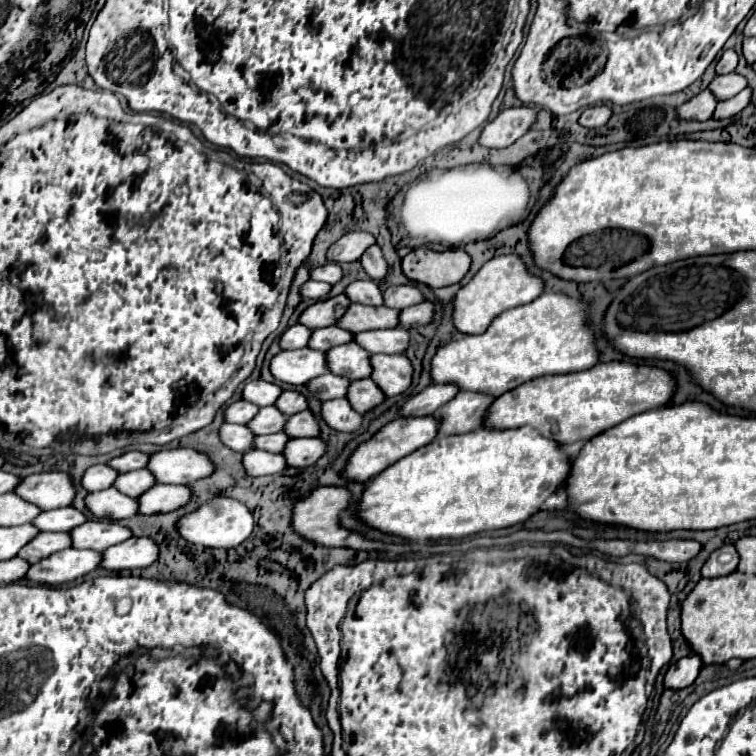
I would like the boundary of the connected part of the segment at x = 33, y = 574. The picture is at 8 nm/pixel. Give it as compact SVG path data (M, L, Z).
M69 547L31 565L31 569L27 571L27 579L45 585L61 585L87 575L89 571L97 569L101 561L103 561L103 553L95 553L93 549L81 551Z

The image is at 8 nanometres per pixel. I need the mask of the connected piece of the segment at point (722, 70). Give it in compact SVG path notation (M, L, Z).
M727 49L727 51L723 51L723 55L721 55L721 59L717 61L717 75L725 75L725 73L731 73L731 71L735 71L735 67L737 67L737 53L735 53L735 49Z

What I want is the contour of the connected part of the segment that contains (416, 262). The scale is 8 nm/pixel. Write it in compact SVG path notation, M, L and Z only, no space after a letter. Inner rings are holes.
M419 247L403 257L401 267L411 281L437 289L459 283L471 267L471 257L463 249L435 253L431 249Z

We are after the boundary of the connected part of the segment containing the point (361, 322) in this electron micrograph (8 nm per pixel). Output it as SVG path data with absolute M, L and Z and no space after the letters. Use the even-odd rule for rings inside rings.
M353 303L337 325L353 333L371 329L393 329L399 327L399 311L391 307L367 307Z

